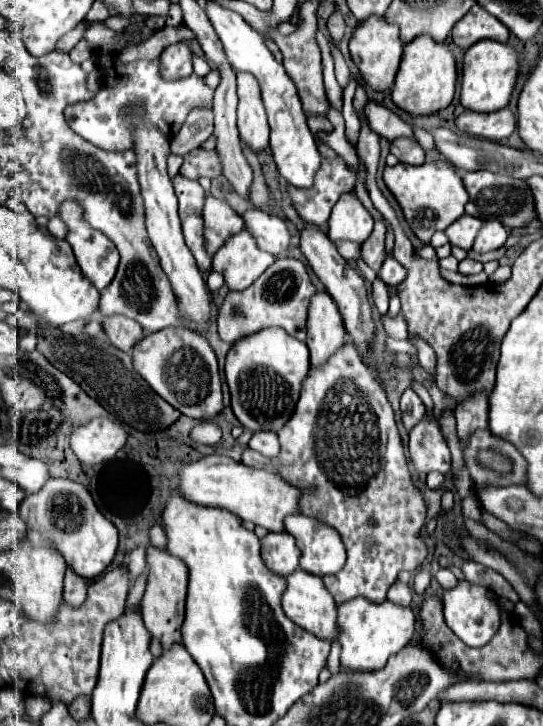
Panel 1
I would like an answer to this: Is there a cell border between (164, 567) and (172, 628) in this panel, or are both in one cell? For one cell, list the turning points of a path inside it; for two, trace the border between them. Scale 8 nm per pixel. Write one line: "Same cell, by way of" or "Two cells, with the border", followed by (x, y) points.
Same cell, by way of (165, 628)

